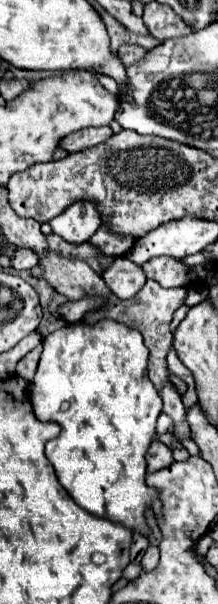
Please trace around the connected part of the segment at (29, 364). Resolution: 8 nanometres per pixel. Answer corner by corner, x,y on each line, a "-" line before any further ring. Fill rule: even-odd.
37,344
27,356
23,356
23,358
19,360
19,364
17,364
17,376
25,378
27,382
33,380
35,370
37,370
37,360
39,360
39,356
41,356
41,348
43,348
43,344

